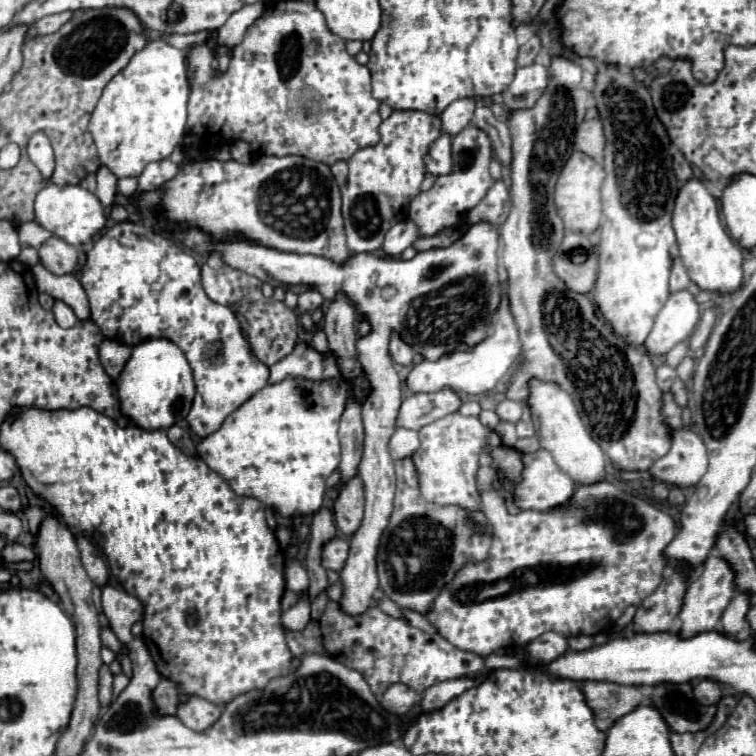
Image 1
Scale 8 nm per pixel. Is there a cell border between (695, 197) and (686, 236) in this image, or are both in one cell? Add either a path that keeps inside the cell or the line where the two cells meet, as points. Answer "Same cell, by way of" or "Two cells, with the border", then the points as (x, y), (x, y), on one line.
Same cell, by way of (702, 212), (692, 222)

